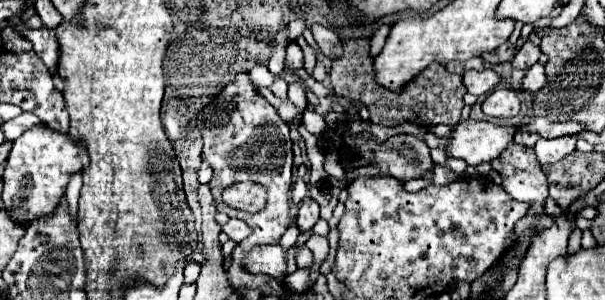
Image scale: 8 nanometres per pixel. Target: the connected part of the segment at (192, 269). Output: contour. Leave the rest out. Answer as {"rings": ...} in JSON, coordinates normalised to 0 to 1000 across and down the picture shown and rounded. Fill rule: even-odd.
{"rings":[[[317,870],[304,893],[304,937],[302,947],[316,947],[324,940],[331,910],[331,880]]]}

